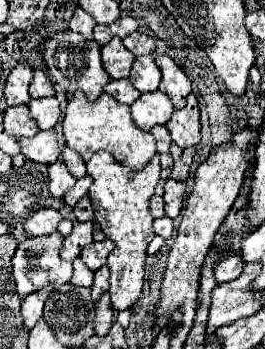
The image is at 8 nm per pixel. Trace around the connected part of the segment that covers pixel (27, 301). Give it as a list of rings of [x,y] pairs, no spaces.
[[[46,286],[46,288],[40,288],[40,290],[32,292],[32,294],[28,294],[22,300],[22,318],[24,318],[24,324],[26,324],[28,330],[42,316],[42,308],[44,308],[44,302],[50,296],[50,292],[52,292],[52,286]]]

